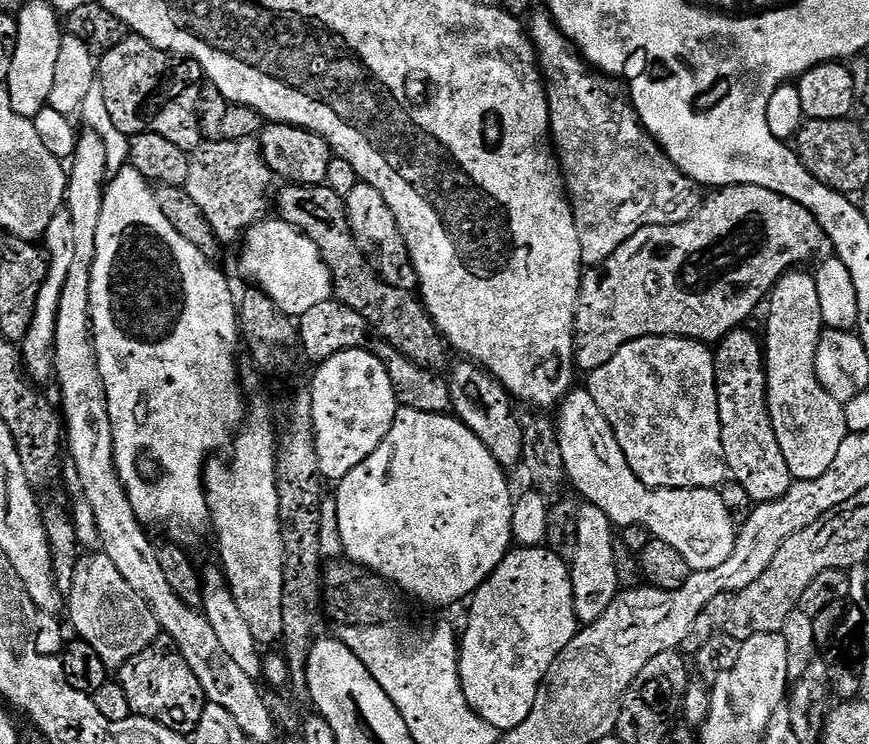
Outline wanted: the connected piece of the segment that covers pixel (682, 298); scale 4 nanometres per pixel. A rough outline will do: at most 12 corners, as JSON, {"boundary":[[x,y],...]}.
{"boundary":[[760,186],[713,191],[583,273],[575,367],[719,342],[826,237]]}

